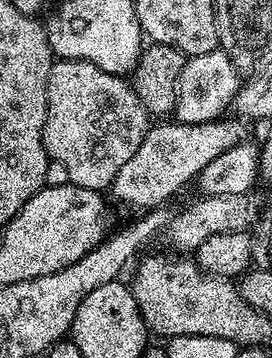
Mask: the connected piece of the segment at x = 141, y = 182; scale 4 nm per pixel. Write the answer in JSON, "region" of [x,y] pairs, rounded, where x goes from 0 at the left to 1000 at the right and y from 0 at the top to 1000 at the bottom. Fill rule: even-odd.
{"region":[[[813,330],[754,346],[669,346],[574,341],[548,355],[537,385],[522,385],[522,408],[493,419],[493,433],[449,461],[449,475],[412,503],[404,528],[456,570],[489,570],[511,587],[574,587],[658,531],[732,494],[735,478],[801,430],[831,430],[860,408],[901,399],[901,349],[879,332]]]}

